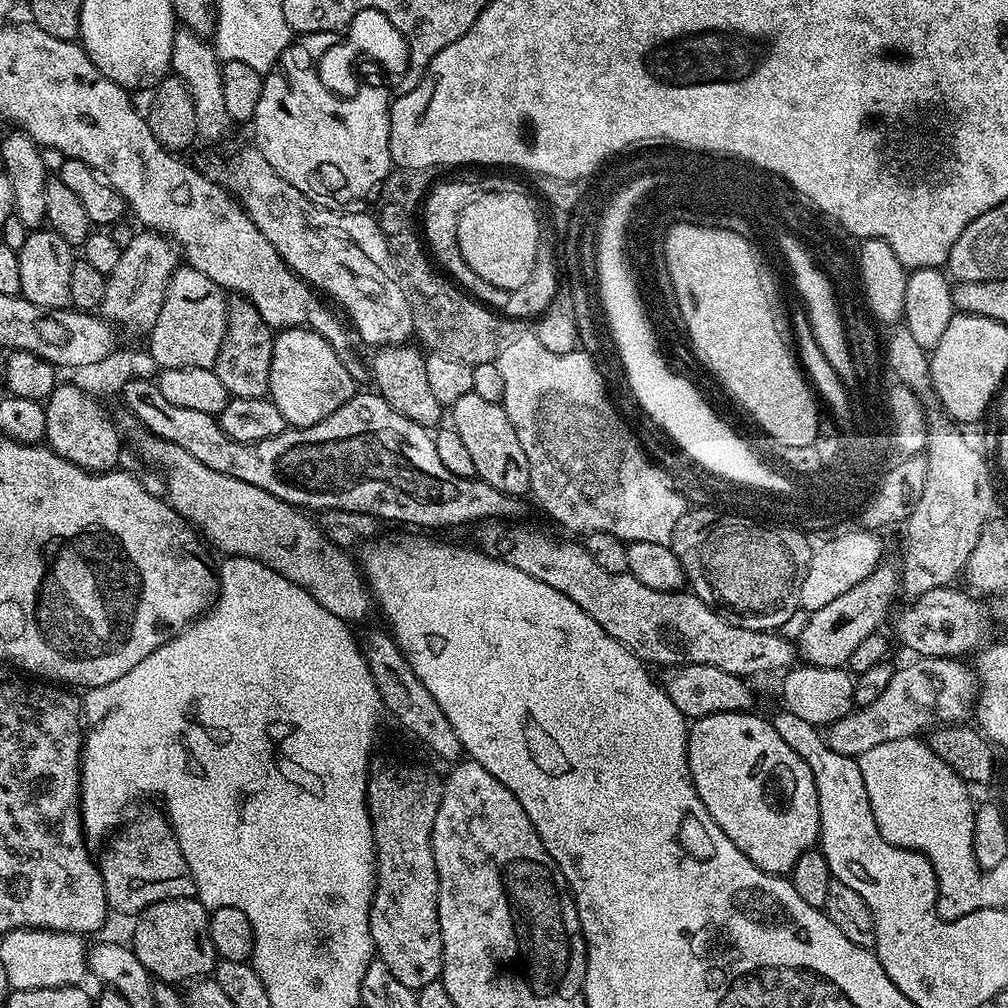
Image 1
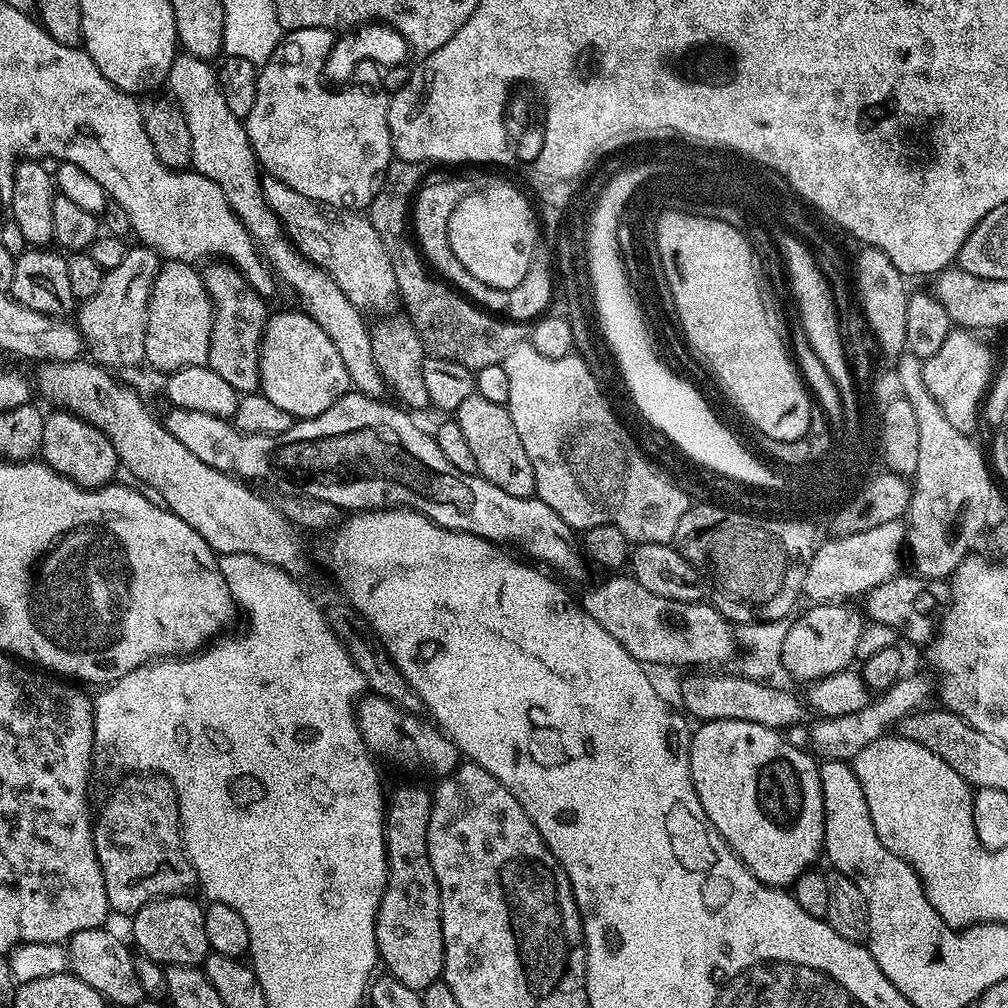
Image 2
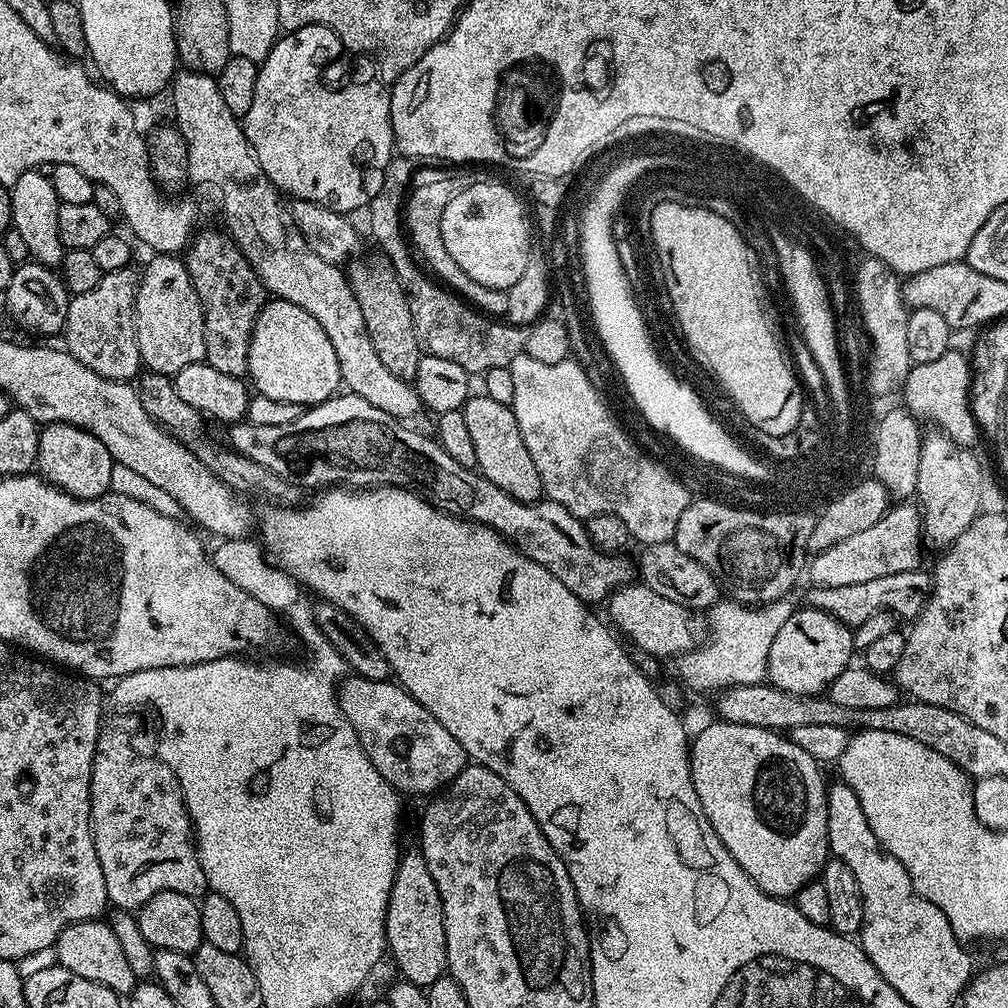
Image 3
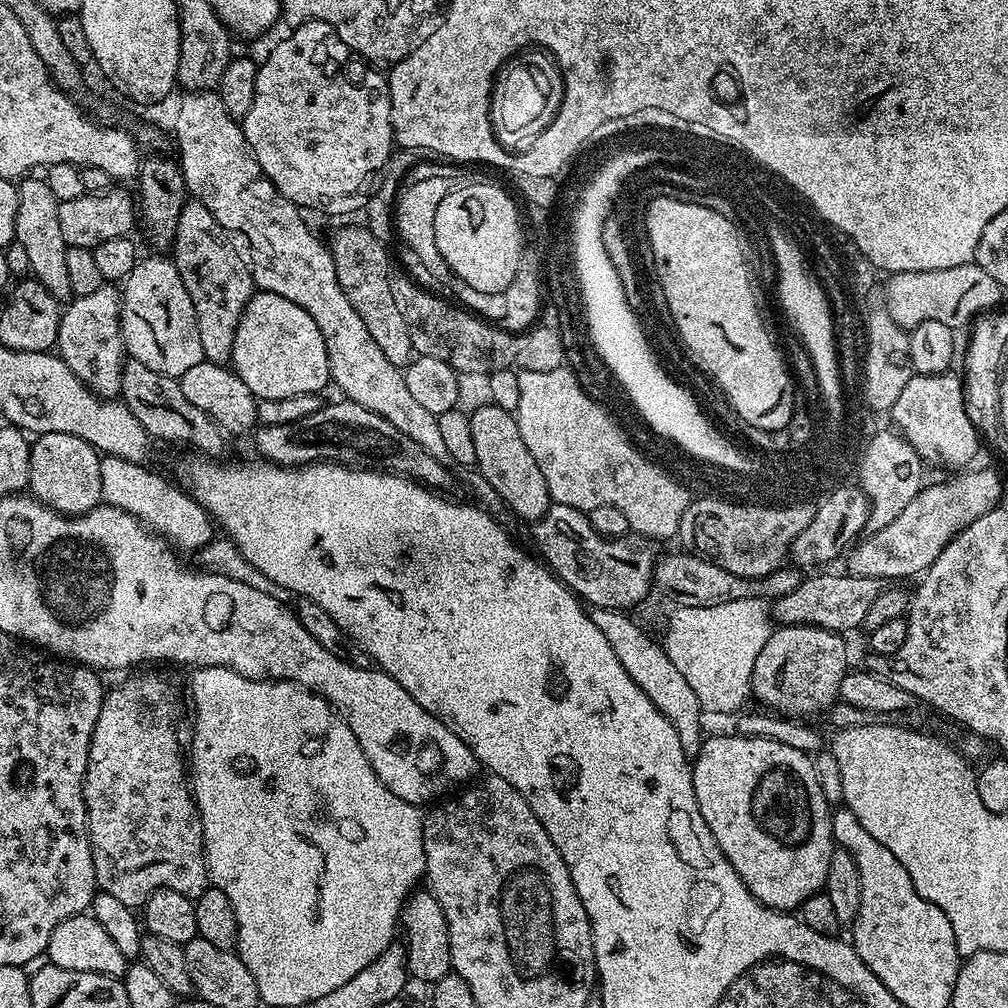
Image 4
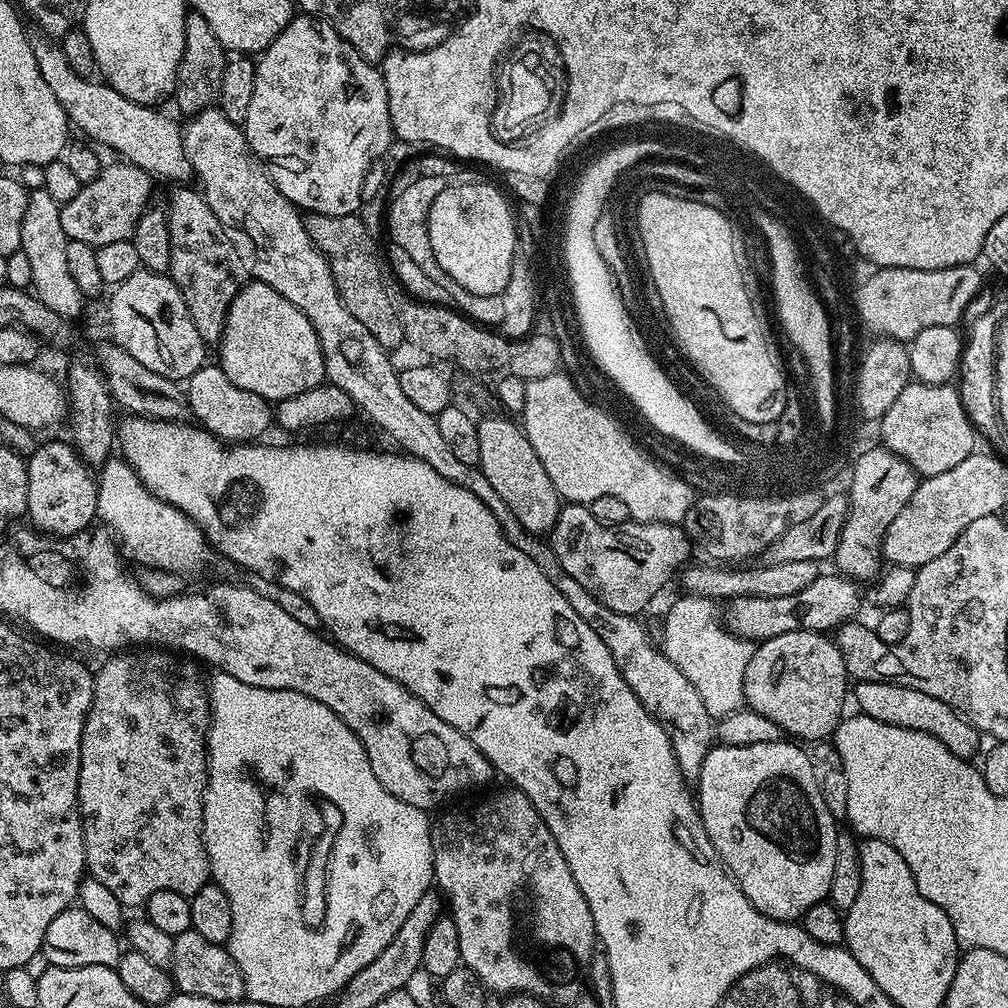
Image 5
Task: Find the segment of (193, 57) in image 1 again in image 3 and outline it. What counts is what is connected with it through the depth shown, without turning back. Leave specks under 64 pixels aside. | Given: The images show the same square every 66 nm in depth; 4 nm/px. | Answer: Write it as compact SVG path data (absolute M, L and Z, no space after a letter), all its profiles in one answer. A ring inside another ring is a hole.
M180 70L172 78L171 92L172 108L176 111L174 123L180 129L182 138L186 138L188 179L193 185L201 184L206 191L213 192L220 199L220 208L224 211L225 225L223 224L223 227L235 240L240 252L248 259L265 289L273 297L286 302L294 302L294 306L302 306L306 314L318 318L318 326L326 330L326 338L330 338L330 343L334 345L334 354L338 357L340 383L351 395L366 398L370 406L378 406L378 410L386 410L386 414L390 414L396 420L411 421L411 416L422 412L422 405L415 387L395 377L378 359L374 342L370 342L370 334L366 330L366 321L362 319L358 298L354 298L354 290L348 284L345 269L339 264L326 262L326 258L318 258L316 251L308 245L306 238L294 222L289 205L280 201L281 193L270 182L270 178L266 178L246 138L243 123L234 114L230 114L230 110L226 107L217 77L206 72Z

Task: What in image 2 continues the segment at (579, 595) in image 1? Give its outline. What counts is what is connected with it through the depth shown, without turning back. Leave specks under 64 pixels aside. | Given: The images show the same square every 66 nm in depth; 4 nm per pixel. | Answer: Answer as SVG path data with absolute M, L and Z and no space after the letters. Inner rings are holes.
M612 574L609 580L596 584L585 596L582 603L586 614L610 634L610 638L618 638L618 642L631 656L645 666L652 664L696 664L692 666L720 666L738 651L738 636L718 609L708 602L675 601L673 598L662 598L652 594L640 586L631 575Z

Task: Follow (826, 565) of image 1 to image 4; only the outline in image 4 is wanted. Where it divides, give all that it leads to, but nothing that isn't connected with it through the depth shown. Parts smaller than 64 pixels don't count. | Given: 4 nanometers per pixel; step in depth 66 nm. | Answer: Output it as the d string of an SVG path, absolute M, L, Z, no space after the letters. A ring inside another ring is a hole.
M975 468L953 475L956 477L945 484L929 483L921 488L914 502L910 502L894 522L865 535L847 549L847 571L854 576L873 576L885 582L900 582L903 576L916 578L927 572L934 558L942 554L944 547L962 529L1001 503L999 474L988 468Z

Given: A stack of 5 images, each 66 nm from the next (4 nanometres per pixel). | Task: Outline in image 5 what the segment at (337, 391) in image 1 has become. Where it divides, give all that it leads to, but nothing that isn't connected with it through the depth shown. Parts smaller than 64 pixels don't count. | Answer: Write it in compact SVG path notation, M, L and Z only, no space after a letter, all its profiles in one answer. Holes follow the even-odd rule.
M260 280L245 283L234 298L218 351L218 366L234 386L265 396L270 402L302 394L302 390L310 390L326 380L322 346L314 326L310 326L310 318L294 302L286 302L278 290Z

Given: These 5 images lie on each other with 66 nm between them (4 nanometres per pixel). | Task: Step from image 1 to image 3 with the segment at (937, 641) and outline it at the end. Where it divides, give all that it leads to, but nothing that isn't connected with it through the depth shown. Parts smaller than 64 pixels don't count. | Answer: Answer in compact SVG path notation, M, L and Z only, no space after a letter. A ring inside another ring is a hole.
M920 568L902 574L886 574L882 578L870 578L870 582L856 582L854 586L809 587L807 603L813 608L830 614L851 629L856 629L870 614L891 612L897 617L915 618L920 615L928 596L932 593L931 575Z

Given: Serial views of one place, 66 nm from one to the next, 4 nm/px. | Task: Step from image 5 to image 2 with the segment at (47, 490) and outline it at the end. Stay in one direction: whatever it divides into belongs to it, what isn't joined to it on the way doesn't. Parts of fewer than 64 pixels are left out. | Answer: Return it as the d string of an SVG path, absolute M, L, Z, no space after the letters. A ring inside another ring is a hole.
M52 410L52 413L45 415L39 455L43 463L49 464L66 479L73 480L80 488L102 488L105 484L113 483L117 479L116 468L121 467L110 438L106 438L102 430L98 430L81 416L63 410Z

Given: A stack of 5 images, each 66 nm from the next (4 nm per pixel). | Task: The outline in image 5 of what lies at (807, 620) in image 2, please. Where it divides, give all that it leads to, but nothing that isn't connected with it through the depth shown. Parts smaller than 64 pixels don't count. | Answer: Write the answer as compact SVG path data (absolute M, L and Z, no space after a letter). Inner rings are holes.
M825 633L778 634L778 638L755 645L745 670L743 703L797 741L824 740L835 733L845 715L844 691L848 684L850 688L844 659L835 641Z

